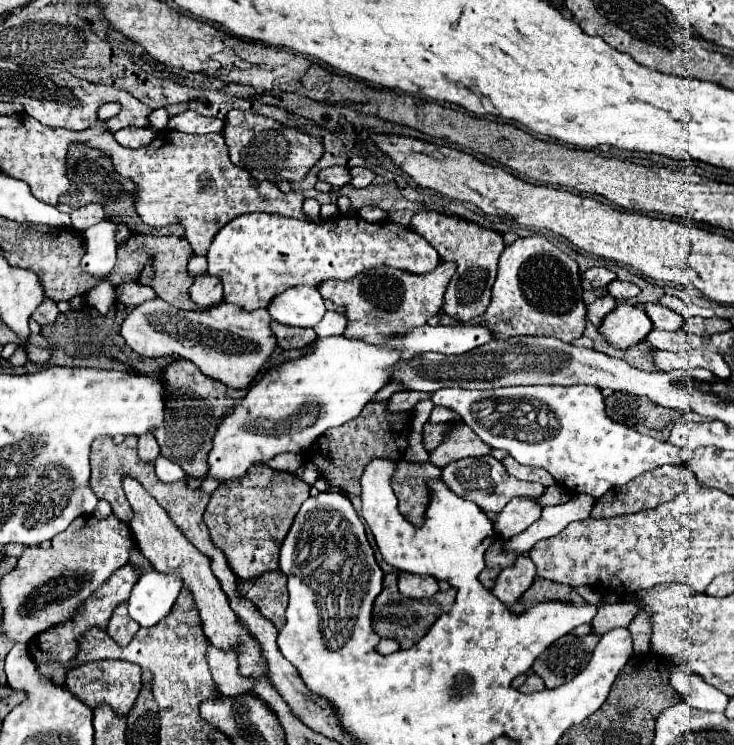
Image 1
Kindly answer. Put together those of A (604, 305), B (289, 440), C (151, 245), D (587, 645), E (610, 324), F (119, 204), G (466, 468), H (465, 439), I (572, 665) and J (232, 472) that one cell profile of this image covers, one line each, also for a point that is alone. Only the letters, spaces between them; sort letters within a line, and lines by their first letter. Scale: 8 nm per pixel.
A
B J
C
D I
E
F
G
H

